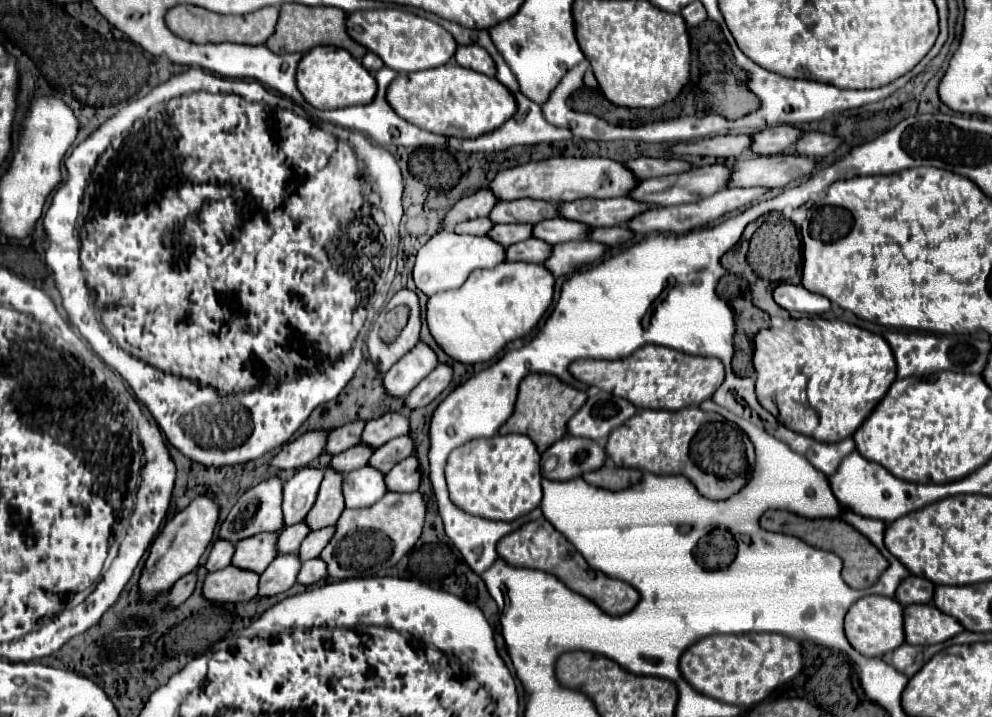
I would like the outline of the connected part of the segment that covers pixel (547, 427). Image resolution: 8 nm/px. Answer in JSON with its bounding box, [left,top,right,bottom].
[498,373,586,453]

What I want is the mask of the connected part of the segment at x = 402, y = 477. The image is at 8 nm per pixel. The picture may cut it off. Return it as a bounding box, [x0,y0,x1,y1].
[384,455,420,493]

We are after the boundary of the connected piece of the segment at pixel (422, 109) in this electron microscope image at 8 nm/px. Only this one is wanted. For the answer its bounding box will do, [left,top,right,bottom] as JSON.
[386,61,516,139]

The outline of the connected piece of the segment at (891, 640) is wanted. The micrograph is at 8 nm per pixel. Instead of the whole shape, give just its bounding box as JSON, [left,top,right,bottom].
[844,595,904,657]

